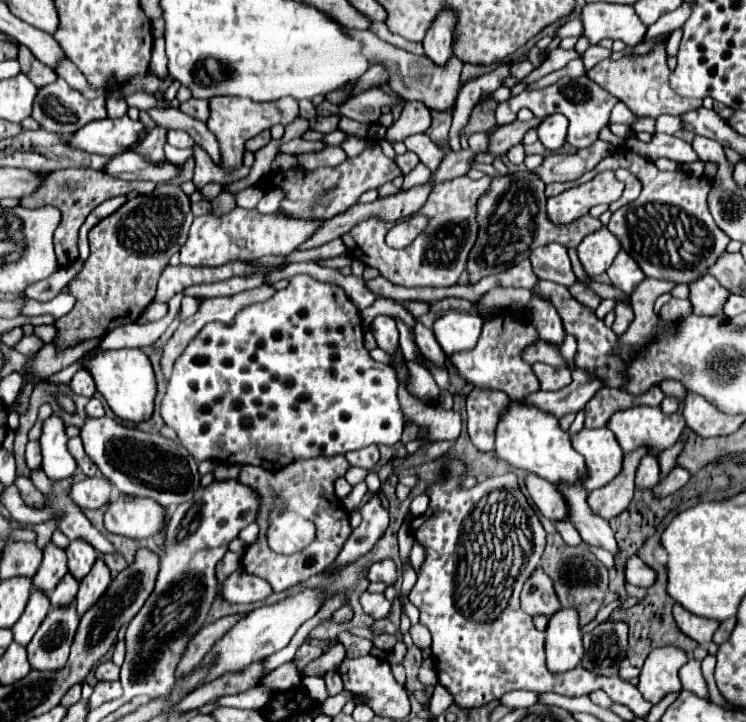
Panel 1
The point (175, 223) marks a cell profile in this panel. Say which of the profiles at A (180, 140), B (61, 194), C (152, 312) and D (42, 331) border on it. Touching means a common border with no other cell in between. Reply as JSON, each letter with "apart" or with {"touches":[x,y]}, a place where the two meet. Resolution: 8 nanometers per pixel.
{"A":"apart","B":{"touches":[150,192]},"C":{"touches":[145,309]},"D":{"touches":[56,332]}}

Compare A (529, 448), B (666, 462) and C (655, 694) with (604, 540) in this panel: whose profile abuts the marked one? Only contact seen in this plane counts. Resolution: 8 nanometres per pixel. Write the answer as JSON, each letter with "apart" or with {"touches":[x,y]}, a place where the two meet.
{"A":{"touches":[570,484]},"B":"apart","C":"apart"}

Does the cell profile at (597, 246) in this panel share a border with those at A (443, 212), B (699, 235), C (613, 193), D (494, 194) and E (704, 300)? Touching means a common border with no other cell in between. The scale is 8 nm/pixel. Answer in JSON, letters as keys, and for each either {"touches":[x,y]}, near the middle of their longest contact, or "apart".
{"A":"apart","B":{"touches":[616,235]},"C":"apart","D":{"touches":[589,234]},"E":"apart"}

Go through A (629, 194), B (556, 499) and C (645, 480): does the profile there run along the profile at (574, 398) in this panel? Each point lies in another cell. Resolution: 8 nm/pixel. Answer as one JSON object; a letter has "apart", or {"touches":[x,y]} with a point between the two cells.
{"A":"apart","B":"apart","C":"apart"}

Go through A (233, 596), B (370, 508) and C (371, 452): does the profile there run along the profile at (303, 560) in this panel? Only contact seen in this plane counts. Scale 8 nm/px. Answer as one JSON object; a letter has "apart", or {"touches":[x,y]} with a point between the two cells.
{"A":{"touches":[258,577]},"B":{"touches":[341,547]},"C":{"touches":[346,460]}}

